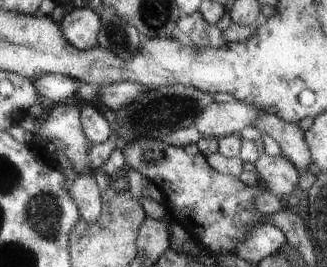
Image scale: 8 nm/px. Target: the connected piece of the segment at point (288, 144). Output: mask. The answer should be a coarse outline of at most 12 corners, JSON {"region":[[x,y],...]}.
{"region":[[260,112],[253,127],[279,145],[296,169],[310,163],[303,131],[295,123]]}

